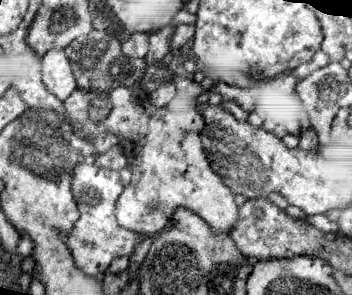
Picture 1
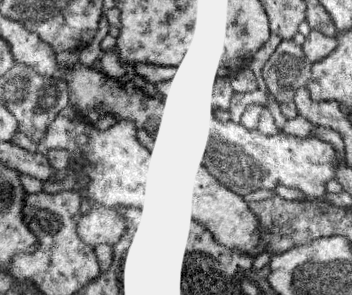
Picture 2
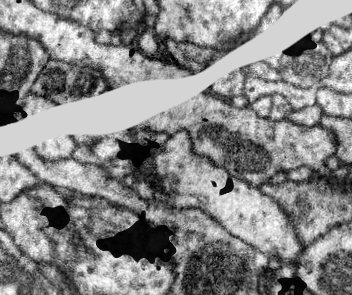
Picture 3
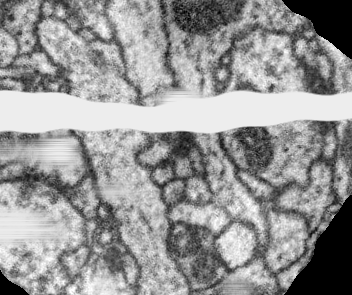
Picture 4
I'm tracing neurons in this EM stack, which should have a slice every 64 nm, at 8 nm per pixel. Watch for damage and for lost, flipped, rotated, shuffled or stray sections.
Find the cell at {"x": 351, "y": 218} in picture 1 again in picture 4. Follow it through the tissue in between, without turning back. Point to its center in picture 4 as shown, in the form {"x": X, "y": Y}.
{"x": 20, "y": 17}

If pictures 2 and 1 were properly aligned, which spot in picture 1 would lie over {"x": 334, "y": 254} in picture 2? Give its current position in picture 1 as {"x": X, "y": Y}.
{"x": 315, "y": 276}

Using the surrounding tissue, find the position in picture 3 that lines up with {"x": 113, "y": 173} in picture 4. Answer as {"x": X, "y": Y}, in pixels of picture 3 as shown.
{"x": 191, "y": 109}

